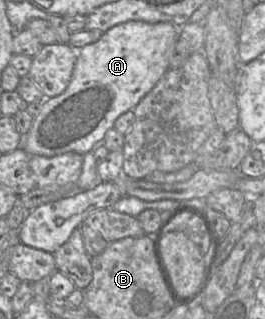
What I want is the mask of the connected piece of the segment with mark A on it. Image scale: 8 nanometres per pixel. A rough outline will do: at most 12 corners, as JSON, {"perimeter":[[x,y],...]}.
{"perimeter":[[130,20],[77,50],[23,135],[84,155],[169,70],[179,27]]}

